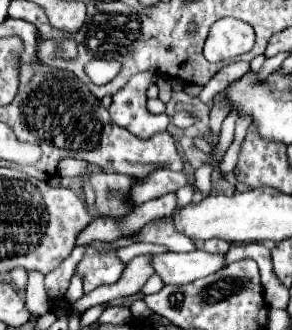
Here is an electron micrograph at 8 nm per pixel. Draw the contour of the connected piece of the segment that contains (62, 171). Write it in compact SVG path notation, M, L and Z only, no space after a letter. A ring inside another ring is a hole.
M65 157L65 159L61 159L57 163L57 173L61 177L81 177L85 171L87 171L87 163L85 161L79 161L79 159Z

